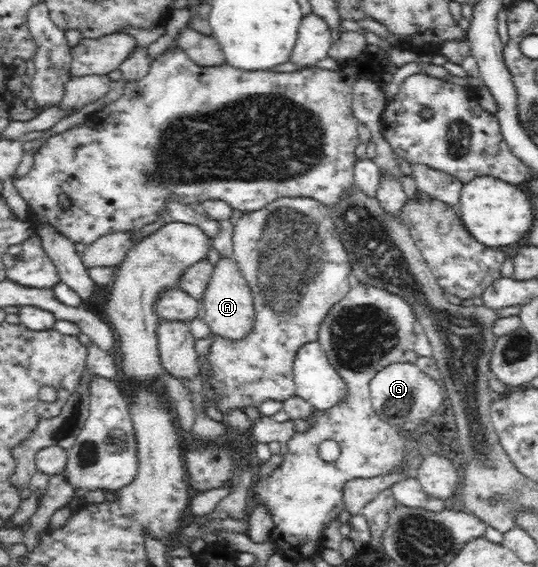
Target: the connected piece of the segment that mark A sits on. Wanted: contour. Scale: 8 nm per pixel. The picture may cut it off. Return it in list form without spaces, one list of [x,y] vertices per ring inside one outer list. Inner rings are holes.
[[[221,257],[217,266],[213,268],[212,276],[201,299],[205,307],[204,323],[210,329],[210,335],[227,338],[227,340],[242,340],[250,333],[256,315],[254,311],[254,297],[247,280],[239,272],[238,265],[232,257]]]

